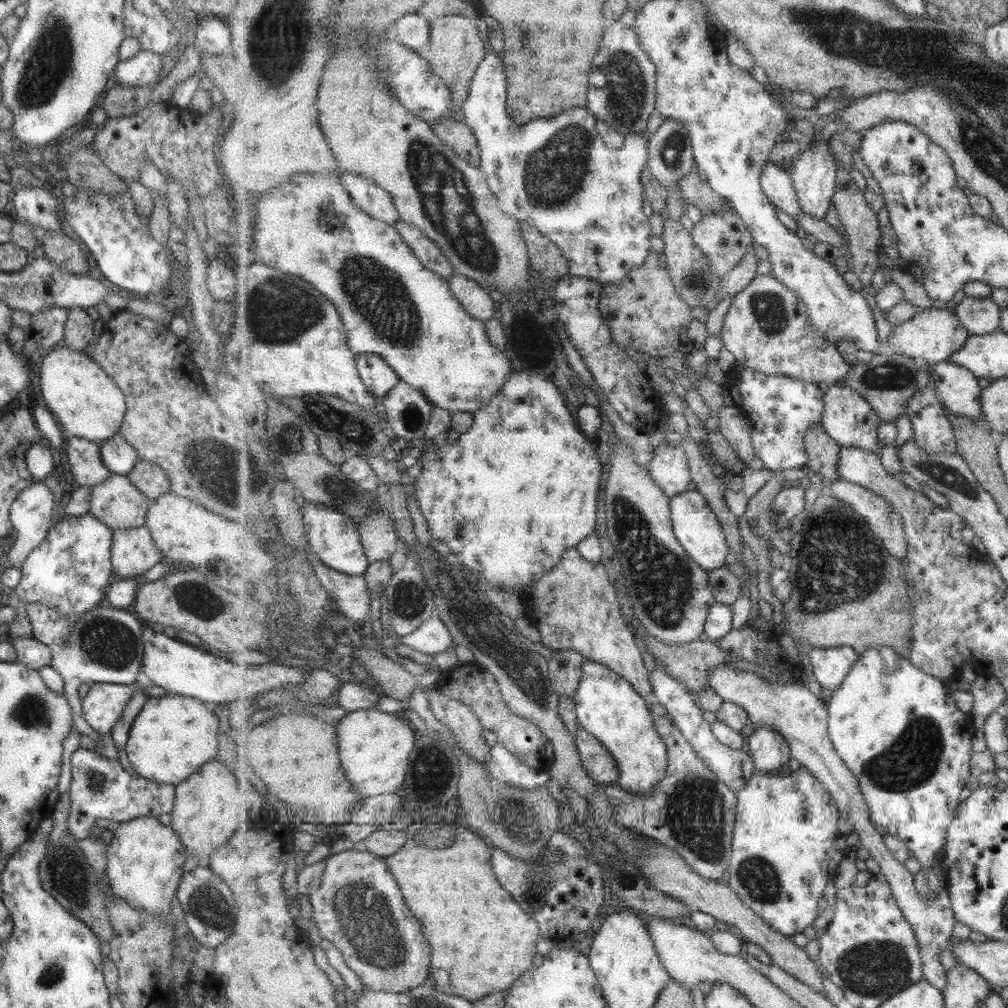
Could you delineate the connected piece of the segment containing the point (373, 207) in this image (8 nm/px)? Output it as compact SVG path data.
M345 172L340 176L345 180L343 182L345 190L363 212L392 225L401 219L393 196L371 178L356 173L345 174Z

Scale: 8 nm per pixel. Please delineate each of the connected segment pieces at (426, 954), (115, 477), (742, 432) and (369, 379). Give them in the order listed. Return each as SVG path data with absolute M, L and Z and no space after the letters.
M353 848L329 855L324 861L326 869L321 888L309 894L320 936L342 953L344 962L357 974L364 987L387 992L409 992L426 984L431 968L431 946L423 934L421 922L409 910L398 880L384 857L363 848Z
M112 474L107 479L88 487L88 513L111 531L144 526L144 516L152 499L145 498L126 475Z
M724 406L719 411L718 421L718 430L743 463L755 470L765 468L764 462L755 453L751 438L751 422L742 409L734 406Z
M358 354L356 361L361 378L375 396L385 398L386 394L400 383L401 378L397 372L378 354Z

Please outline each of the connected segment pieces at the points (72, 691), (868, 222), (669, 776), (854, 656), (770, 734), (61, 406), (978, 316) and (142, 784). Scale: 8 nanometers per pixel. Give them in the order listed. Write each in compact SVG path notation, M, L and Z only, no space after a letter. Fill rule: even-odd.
M103 604L105 608L99 606L101 605L86 610L83 618L77 617L77 620L69 624L65 638L56 646L51 646L54 651L51 652L51 662L48 664L63 681L63 695L72 708L71 718L75 729L79 734L91 738L96 744L100 743L102 736L91 729L81 717L82 700L77 693L79 685L83 683L135 684L140 678L143 656L141 640L143 628L139 624L139 619L130 609L109 608L105 604Z
M840 169L838 172L838 188L833 198L833 205L844 226L845 234L848 236L851 271L855 272L857 278L860 278L862 283L869 288L877 270L877 262L879 262L878 249L882 240L882 230L877 212L869 205L864 192L857 189L848 170Z
M659 716L654 724L668 745L669 766L661 784L645 796L631 794L616 784L604 784L603 792L615 806L614 817L620 825L661 841L676 850L701 876L719 881L732 859L738 797L698 755L672 717Z
M852 647L811 648L808 654L813 674L822 688L837 691L844 684L860 654Z
M756 728L748 738L748 753L753 757L757 771L763 771L768 775L777 775L783 766L789 765L792 758L792 749L788 740L781 736L775 728Z
M57 345L41 362L39 388L43 390L43 406L56 420L64 435L101 444L119 428L126 411L123 393L83 351L71 351Z
M965 296L956 306L955 314L973 335L1001 330L1002 309L992 298Z
M77 747L69 759L71 780L69 783L68 815L65 819L68 835L75 841L89 838L89 828L95 825L95 820L112 820L113 822L125 822L133 818L151 817L157 818L160 814L170 814L174 805L174 788L171 784L160 784L141 778L131 777L123 771L119 762L107 759L92 750Z

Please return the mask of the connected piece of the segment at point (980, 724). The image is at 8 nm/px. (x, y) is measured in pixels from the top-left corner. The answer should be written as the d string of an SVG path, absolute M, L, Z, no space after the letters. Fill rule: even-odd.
M977 676L970 692L974 697L974 704L970 715L973 716L973 723L978 730L983 730L987 718L998 712L1000 706L1007 700L1003 684L991 676Z

